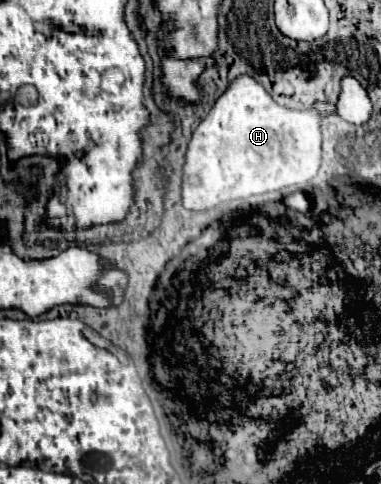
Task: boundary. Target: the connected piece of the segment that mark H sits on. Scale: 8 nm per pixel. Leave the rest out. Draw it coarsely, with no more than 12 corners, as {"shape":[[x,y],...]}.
{"shape":[[237,76],[187,146],[183,208],[309,182],[319,116]]}

